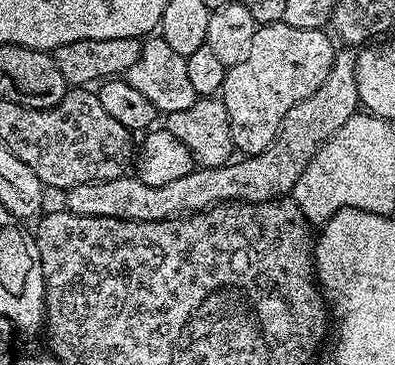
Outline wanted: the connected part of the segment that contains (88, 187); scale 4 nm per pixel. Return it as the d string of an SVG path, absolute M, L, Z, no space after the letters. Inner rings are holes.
M343 47L338 50L329 67L329 75L325 75L325 83L309 95L301 103L289 107L285 119L281 123L279 133L265 151L240 156L225 165L218 165L212 169L206 167L192 168L189 175L181 179L173 179L161 187L149 187L149 183L141 183L138 176L124 175L119 178L109 179L103 182L81 183L80 186L74 186L66 190L67 209L70 212L81 215L82 217L108 217L109 219L121 219L122 221L170 221L178 218L179 213L186 215L198 215L211 208L212 205L226 203L229 201L250 201L258 203L261 201L278 201L286 198L294 190L297 179L301 179L301 171L309 167L315 152L329 140L335 132L349 119L353 114L360 112L359 92L357 91L357 71L355 70L356 54L350 48Z

